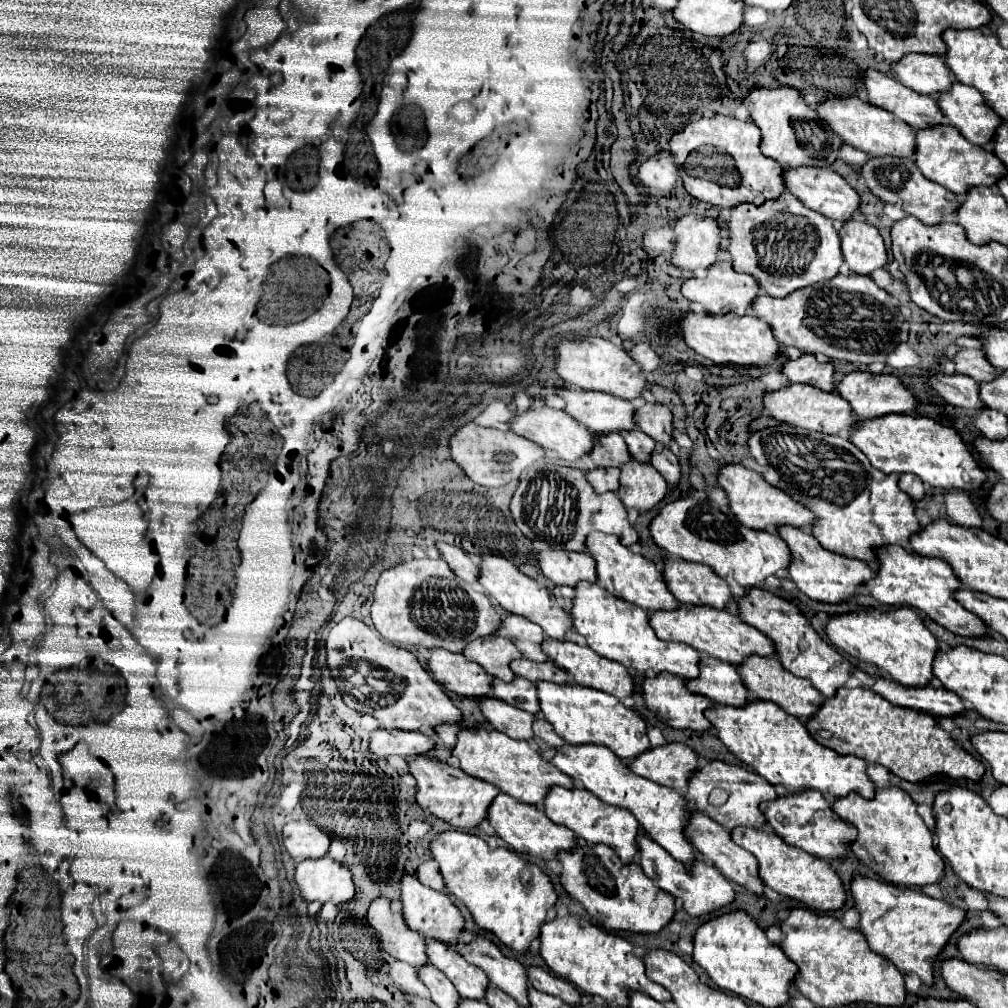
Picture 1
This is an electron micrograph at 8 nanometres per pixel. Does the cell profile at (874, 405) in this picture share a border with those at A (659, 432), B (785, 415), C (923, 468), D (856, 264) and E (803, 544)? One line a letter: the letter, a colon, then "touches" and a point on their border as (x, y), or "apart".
A: apart
B: touches (847, 402)
C: touches (884, 414)
D: apart
E: apart

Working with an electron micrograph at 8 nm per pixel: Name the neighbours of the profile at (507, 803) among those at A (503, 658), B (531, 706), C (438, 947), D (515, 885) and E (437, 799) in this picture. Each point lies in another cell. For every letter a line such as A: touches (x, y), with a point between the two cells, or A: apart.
A: apart
B: apart
C: apart
D: touches (516, 850)
E: touches (489, 805)

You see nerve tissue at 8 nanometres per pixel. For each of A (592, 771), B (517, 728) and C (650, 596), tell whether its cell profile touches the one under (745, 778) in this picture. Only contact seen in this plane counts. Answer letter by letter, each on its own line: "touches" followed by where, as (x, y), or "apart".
A: touches (686, 801)
B: apart
C: apart

